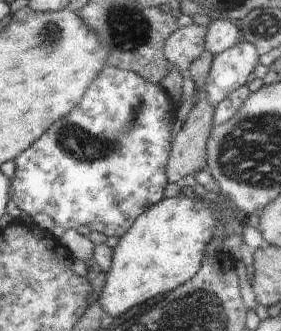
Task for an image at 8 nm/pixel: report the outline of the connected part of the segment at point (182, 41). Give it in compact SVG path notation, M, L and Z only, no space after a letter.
M195 23L175 30L164 45L169 65L179 68L179 71L187 76L190 64L205 50L207 30L208 26Z

